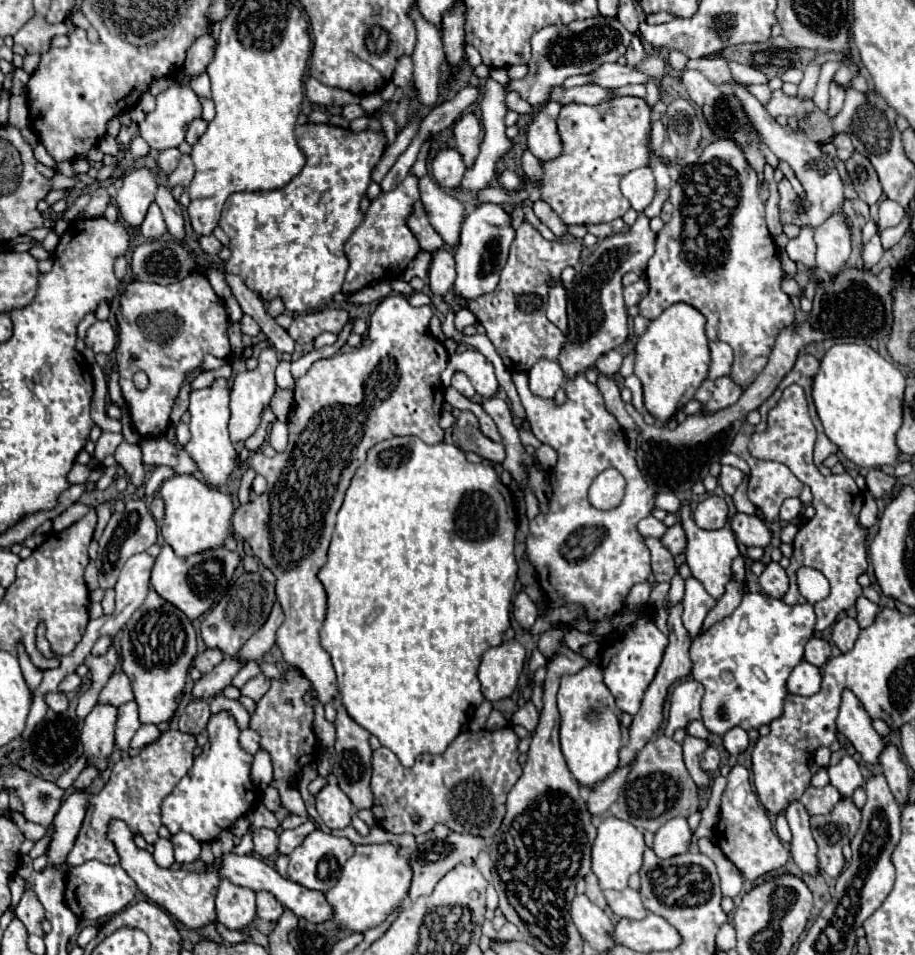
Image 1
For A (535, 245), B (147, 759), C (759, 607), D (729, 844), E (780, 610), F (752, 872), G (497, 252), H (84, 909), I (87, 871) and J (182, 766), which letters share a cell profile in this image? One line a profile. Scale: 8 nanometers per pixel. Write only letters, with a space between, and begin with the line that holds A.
A
B J
C E
D F
G
H I

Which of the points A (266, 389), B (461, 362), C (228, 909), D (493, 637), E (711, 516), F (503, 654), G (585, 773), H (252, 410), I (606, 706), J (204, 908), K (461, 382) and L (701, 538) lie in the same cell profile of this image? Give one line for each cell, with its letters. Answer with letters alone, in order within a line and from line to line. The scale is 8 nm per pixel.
A H
B
C
D
E
F
G I
J
K
L

